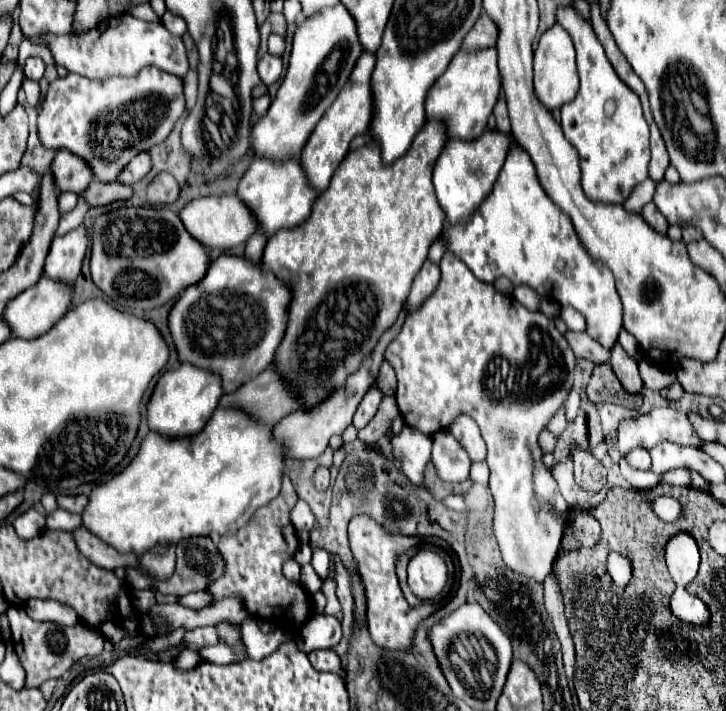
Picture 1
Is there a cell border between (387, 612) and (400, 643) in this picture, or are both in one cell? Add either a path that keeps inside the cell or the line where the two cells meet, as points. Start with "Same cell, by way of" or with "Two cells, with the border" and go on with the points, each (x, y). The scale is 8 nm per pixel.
Same cell, by way of (396, 617), (403, 632)

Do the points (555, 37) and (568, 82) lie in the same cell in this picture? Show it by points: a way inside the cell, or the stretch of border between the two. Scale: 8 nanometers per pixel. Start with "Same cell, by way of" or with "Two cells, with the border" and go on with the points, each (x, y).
Same cell, by way of (555, 64)

